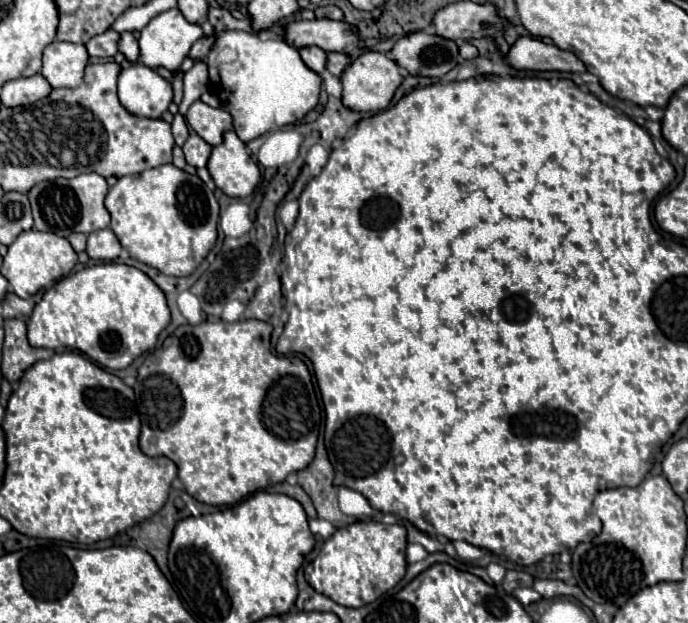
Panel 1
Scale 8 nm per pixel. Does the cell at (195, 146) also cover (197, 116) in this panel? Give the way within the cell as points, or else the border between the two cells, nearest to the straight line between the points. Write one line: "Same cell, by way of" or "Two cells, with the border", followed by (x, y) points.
Two cells, with the border (191, 131), (197, 133), (199, 137), (202, 137), (205, 141), (207, 141), (207, 143), (209, 143), (209, 145), (212, 146)

